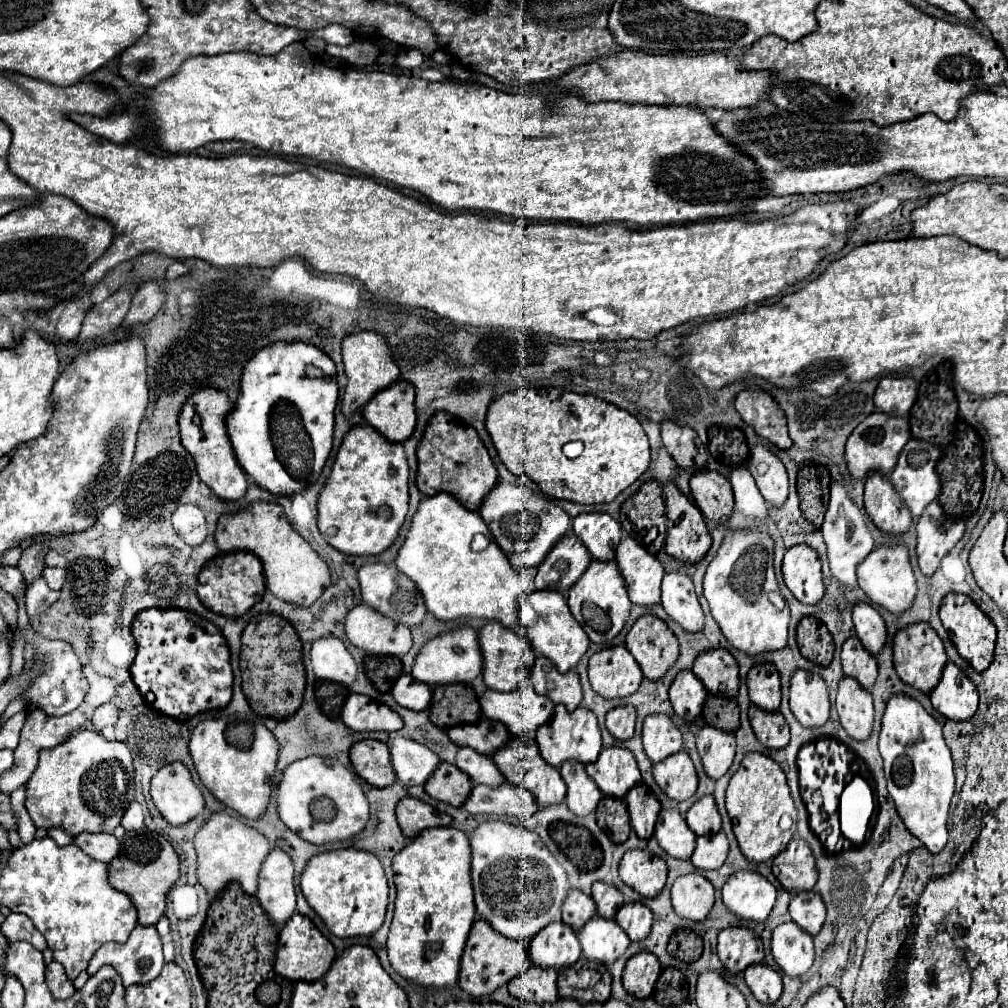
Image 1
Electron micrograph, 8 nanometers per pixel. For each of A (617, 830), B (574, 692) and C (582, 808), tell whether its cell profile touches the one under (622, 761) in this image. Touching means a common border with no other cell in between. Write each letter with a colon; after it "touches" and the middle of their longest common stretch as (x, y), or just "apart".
A: touches (614, 796)
B: apart
C: touches (594, 781)

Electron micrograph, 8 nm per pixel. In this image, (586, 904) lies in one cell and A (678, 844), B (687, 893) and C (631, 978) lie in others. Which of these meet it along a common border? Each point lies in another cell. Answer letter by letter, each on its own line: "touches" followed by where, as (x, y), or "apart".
A: apart
B: apart
C: apart

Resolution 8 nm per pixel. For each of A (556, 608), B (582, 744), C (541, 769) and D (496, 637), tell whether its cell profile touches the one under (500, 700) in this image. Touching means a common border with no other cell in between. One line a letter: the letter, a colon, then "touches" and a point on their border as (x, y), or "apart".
A: apart
B: touches (546, 722)
C: touches (522, 734)
D: touches (507, 691)

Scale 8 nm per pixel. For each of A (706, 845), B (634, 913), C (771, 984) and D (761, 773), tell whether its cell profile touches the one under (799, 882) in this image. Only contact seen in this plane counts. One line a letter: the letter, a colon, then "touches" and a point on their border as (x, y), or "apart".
A: apart
B: apart
C: apart
D: touches (782, 849)

